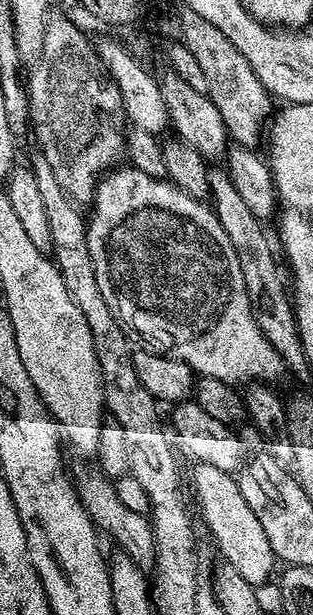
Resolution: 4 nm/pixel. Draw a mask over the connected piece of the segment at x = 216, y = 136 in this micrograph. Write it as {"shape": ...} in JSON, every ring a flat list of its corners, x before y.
{"shape":[[166,71,158,78,160,94,163,95,167,107,170,126,173,131,186,142,165,141,162,144,162,159,164,159,167,177,180,186,185,193,191,194,197,200,206,200,210,185,208,183,208,162,203,157,217,161,224,158,229,149,229,136,223,123,219,109,210,101,208,94,199,92,177,73]]}

